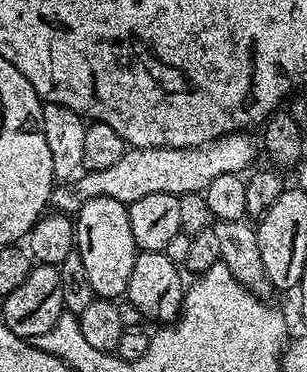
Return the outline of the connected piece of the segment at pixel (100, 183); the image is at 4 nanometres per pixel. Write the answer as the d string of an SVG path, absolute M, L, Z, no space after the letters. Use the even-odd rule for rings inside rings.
M249 131L230 132L213 140L205 148L131 148L105 170L83 171L69 182L62 182L50 195L49 207L58 214L76 214L84 200L116 198L129 205L148 194L172 194L180 197L189 192L205 193L206 187L220 174L245 173L260 153ZM255 144L255 145L254 145ZM247 167L247 168L246 168ZM246 168L246 169L245 169Z

